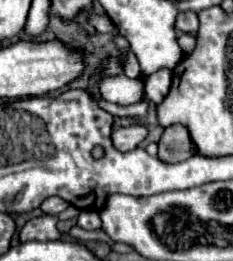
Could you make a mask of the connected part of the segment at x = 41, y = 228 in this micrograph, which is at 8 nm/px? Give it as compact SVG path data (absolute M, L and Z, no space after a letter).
M40 216L32 218L20 230L20 242L28 240L60 240L60 232L56 228L56 216Z

